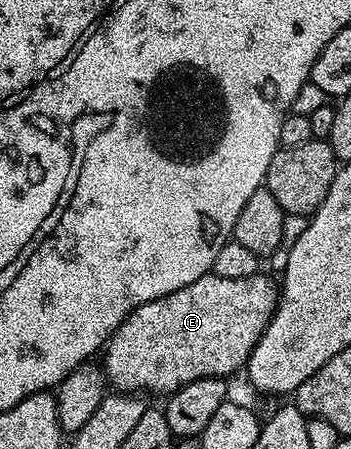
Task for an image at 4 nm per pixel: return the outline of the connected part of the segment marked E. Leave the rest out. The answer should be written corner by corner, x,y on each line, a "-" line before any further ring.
212,274
175,290
158,300
139,306
113,331
104,349
103,367
110,385
121,394
149,392
178,392
199,378
220,376
229,378
232,372
246,367
261,335
267,330
279,303
279,288
264,274
251,278
219,278

